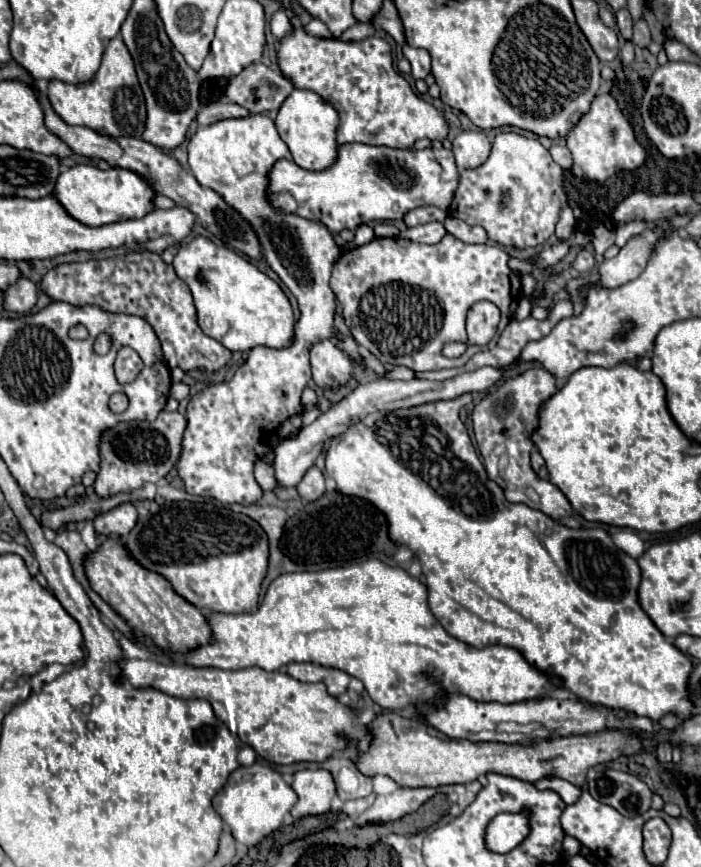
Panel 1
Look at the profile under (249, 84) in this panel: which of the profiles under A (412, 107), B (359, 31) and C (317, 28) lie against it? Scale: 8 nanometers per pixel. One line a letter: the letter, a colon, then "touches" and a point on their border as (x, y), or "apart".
A: touches (287, 78)
B: apart
C: apart

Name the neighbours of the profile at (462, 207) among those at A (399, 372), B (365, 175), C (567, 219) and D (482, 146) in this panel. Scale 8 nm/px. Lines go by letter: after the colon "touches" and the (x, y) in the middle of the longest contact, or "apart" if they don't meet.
A: apart
B: touches (454, 192)
C: touches (559, 219)
D: touches (485, 159)

